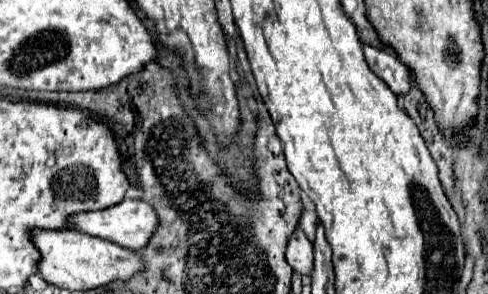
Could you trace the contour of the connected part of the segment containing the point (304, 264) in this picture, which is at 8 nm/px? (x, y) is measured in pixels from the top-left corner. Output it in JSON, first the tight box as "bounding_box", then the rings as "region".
{"bounding_box":[287,229,313,275],"region":[[[295,229],[295,233],[289,237],[287,263],[301,275],[309,275],[313,271],[313,243],[301,229]]]}

